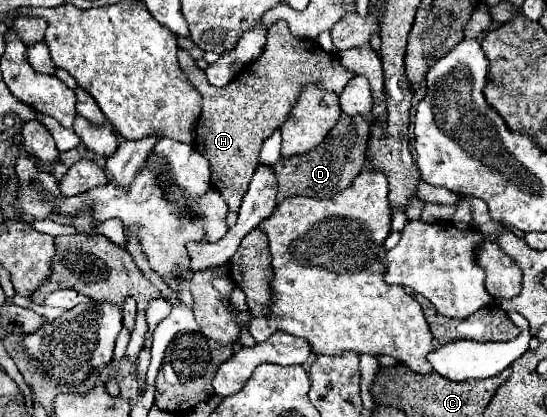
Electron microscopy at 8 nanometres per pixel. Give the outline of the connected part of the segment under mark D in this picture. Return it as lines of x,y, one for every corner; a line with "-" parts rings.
340,114
336,126
328,132
324,142
312,148
308,154
298,154
292,158
280,158
272,170
278,180
278,202
288,196
312,196
318,200
332,198
336,192
348,188
352,180
362,172
366,160
366,140
370,132
370,122
364,116

